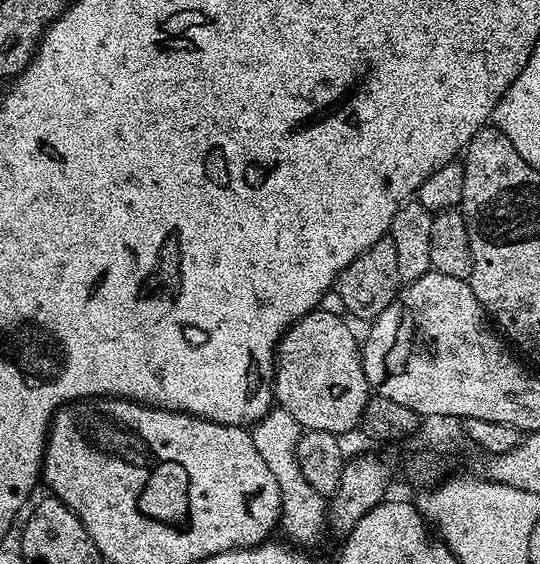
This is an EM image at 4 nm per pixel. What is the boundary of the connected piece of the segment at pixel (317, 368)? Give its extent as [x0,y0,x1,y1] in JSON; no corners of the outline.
[273,309,369,437]

